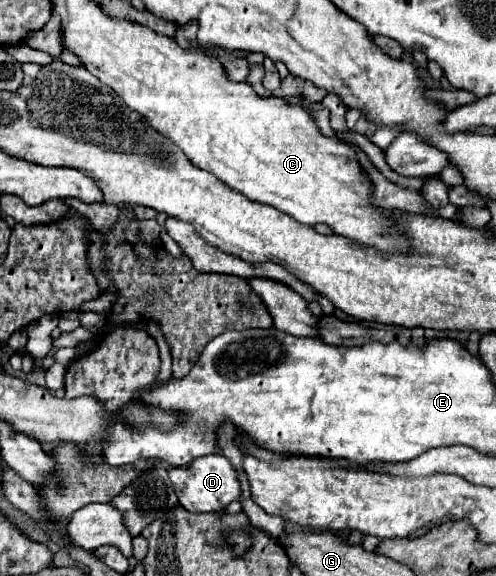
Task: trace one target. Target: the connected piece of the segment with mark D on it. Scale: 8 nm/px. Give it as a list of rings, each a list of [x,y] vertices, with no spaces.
[[[211,454],[195,458],[187,466],[177,466],[169,470],[175,494],[179,498],[179,504],[187,508],[189,512],[219,512],[227,508],[231,502],[241,498],[241,482],[239,474],[233,468],[233,464],[223,454]]]

